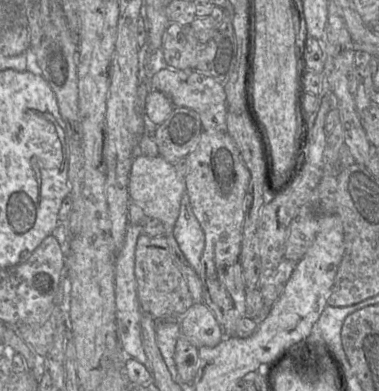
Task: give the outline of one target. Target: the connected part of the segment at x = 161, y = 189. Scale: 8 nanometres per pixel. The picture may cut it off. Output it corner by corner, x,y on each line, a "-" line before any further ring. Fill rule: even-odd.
142,154
134,156
129,173
128,193
131,201
135,202
149,219
158,219
165,228
165,236
172,249
173,258
186,279
194,303
203,302
202,282
197,271
191,266
181,251
173,235
173,228
178,218
185,184
175,171
173,164
168,163
160,155
147,157

